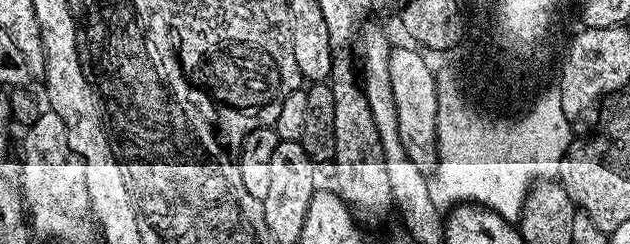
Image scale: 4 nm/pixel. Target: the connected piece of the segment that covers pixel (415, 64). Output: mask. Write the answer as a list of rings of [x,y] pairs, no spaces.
[[[400,46],[397,50],[395,47],[388,51],[392,99],[395,102],[398,136],[403,150],[418,172],[422,172],[428,178],[435,175],[439,158],[436,150],[436,76],[435,73],[432,74],[427,60],[423,58],[425,55],[419,49],[408,46]]]

